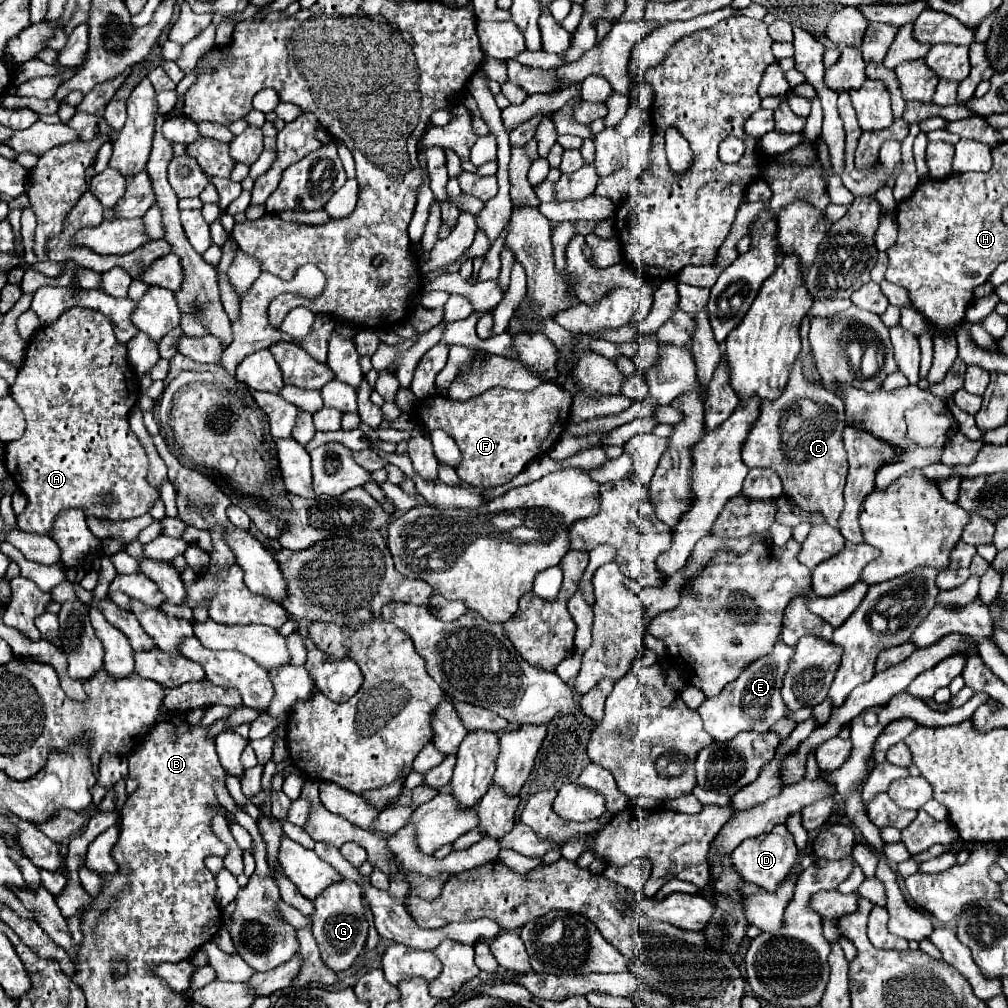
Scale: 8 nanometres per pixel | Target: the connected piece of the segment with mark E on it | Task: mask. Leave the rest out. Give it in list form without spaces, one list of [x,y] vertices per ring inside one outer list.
[[[781,639],[775,641],[771,653],[767,657],[761,657],[753,661],[739,679],[731,681],[717,697],[711,697],[699,705],[699,715],[705,723],[705,731],[715,739],[715,741],[731,741],[737,733],[749,729],[751,725],[773,725],[779,721],[785,713],[785,701],[781,699],[781,687],[783,687],[783,677],[787,673],[789,659],[793,657],[793,647],[785,645]]]

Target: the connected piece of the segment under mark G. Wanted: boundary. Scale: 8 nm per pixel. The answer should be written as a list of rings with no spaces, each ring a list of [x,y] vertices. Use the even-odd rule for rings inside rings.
[[[339,881],[325,889],[315,899],[315,913],[313,913],[313,937],[317,939],[323,963],[333,971],[345,971],[351,967],[355,957],[365,945],[367,939],[367,919],[365,919],[365,905],[363,893],[355,881]]]

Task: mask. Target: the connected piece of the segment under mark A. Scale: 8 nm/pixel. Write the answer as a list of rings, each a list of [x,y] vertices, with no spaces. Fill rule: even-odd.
[[[73,305],[69,307],[55,323],[47,325],[47,327],[41,327],[37,331],[37,335],[29,341],[29,347],[27,347],[27,357],[25,357],[25,363],[23,367],[19,369],[19,375],[13,383],[13,389],[11,389],[11,395],[15,399],[15,403],[21,407],[23,415],[25,415],[25,421],[27,421],[27,427],[25,427],[25,433],[21,439],[17,441],[11,441],[5,445],[5,467],[9,471],[9,477],[17,483],[17,487],[21,489],[21,493],[25,493],[27,497],[27,509],[17,517],[17,525],[21,531],[25,533],[31,533],[31,535],[53,535],[53,523],[57,519],[57,515],[65,509],[73,509],[73,507],[79,507],[79,509],[85,509],[87,515],[95,517],[95,519],[107,519],[107,521],[125,521],[125,519],[133,519],[133,517],[139,517],[143,513],[147,513],[149,505],[159,497],[159,493],[149,487],[149,483],[145,481],[145,473],[147,473],[147,455],[143,451],[143,447],[139,445],[137,437],[133,435],[133,431],[129,429],[129,411],[135,407],[137,399],[139,399],[139,391],[137,391],[137,381],[135,381],[135,371],[133,367],[129,365],[127,361],[127,347],[123,343],[119,343],[113,335],[113,325],[109,321],[109,317],[105,317],[103,313],[99,311],[93,311],[93,309],[85,309],[81,305]],[[101,491],[111,491],[113,493],[113,503],[109,507],[105,505],[99,505],[95,503],[95,495],[99,495]]]

